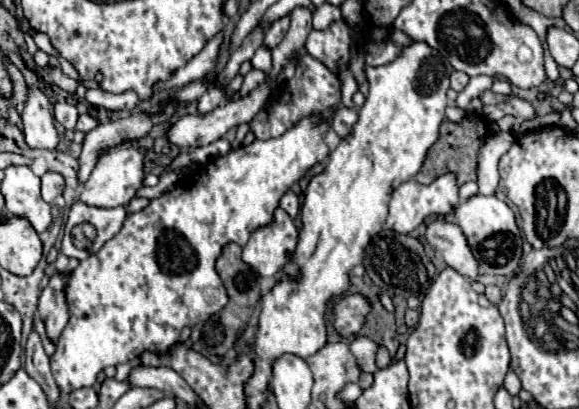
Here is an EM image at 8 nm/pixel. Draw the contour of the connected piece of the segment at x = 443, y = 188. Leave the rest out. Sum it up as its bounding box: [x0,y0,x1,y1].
[387,173,459,233]

